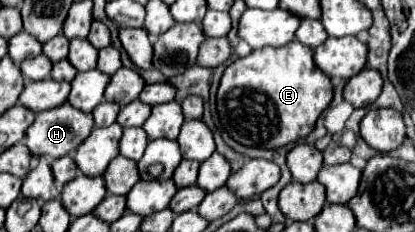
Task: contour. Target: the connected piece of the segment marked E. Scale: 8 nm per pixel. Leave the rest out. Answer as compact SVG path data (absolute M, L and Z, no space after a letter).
M296 40L280 48L254 50L246 58L228 64L216 94L216 110L222 128L244 146L270 150L308 136L330 102L330 78L316 68L312 50L304 44L296 44Z

